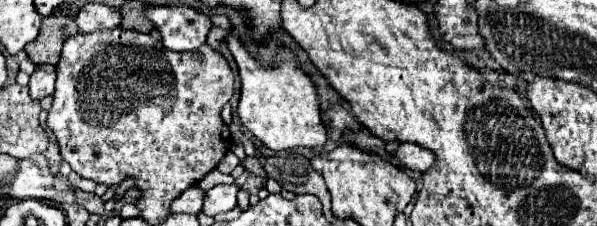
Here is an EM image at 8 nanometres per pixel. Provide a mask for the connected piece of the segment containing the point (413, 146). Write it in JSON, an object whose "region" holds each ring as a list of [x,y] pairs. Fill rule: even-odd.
{"region":[[[402,143],[396,151],[396,159],[400,167],[408,167],[424,173],[436,163],[436,153],[418,143]]]}

